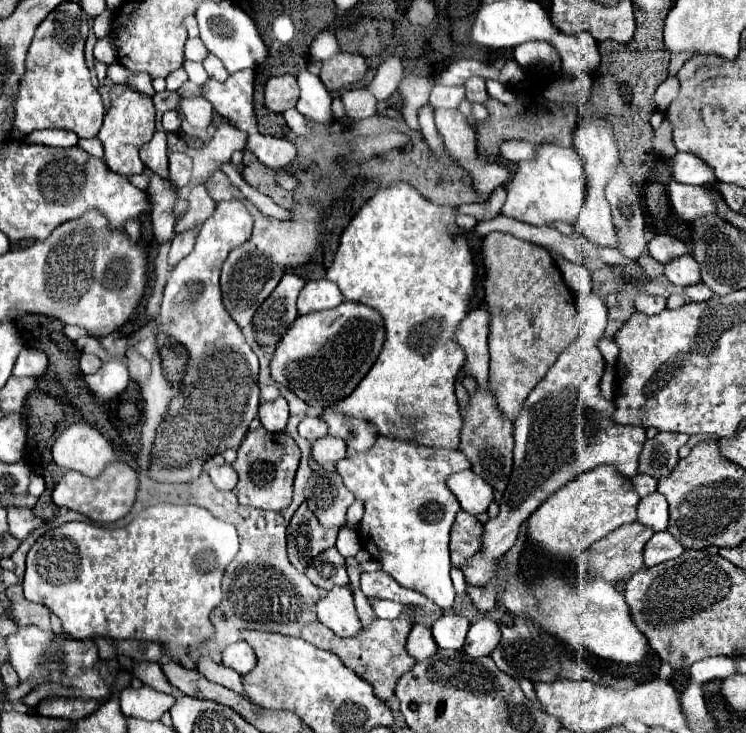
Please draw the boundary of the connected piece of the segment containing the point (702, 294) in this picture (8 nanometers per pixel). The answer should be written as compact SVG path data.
M693 284L693 286L685 288L685 296L693 302L705 302L713 296L713 292L705 284Z

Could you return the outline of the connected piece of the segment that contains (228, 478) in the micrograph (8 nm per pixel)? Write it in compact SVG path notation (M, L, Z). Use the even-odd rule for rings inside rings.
M229 464L225 466L217 466L209 470L211 482L219 488L219 490L233 490L237 486L237 472L233 472L233 468Z

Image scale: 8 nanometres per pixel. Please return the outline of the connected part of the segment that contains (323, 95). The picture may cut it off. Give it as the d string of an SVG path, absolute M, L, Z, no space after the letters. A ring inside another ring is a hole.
M307 68L297 74L297 84L299 84L299 100L297 100L297 110L311 118L311 120L331 120L331 94L327 88L321 84L319 76L311 74Z

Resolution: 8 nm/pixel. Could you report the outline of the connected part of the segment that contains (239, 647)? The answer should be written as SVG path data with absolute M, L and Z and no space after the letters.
M239 640L235 644L229 644L225 650L223 650L223 666L239 672L239 674L245 674L245 672L251 672L255 668L255 652L253 648Z

